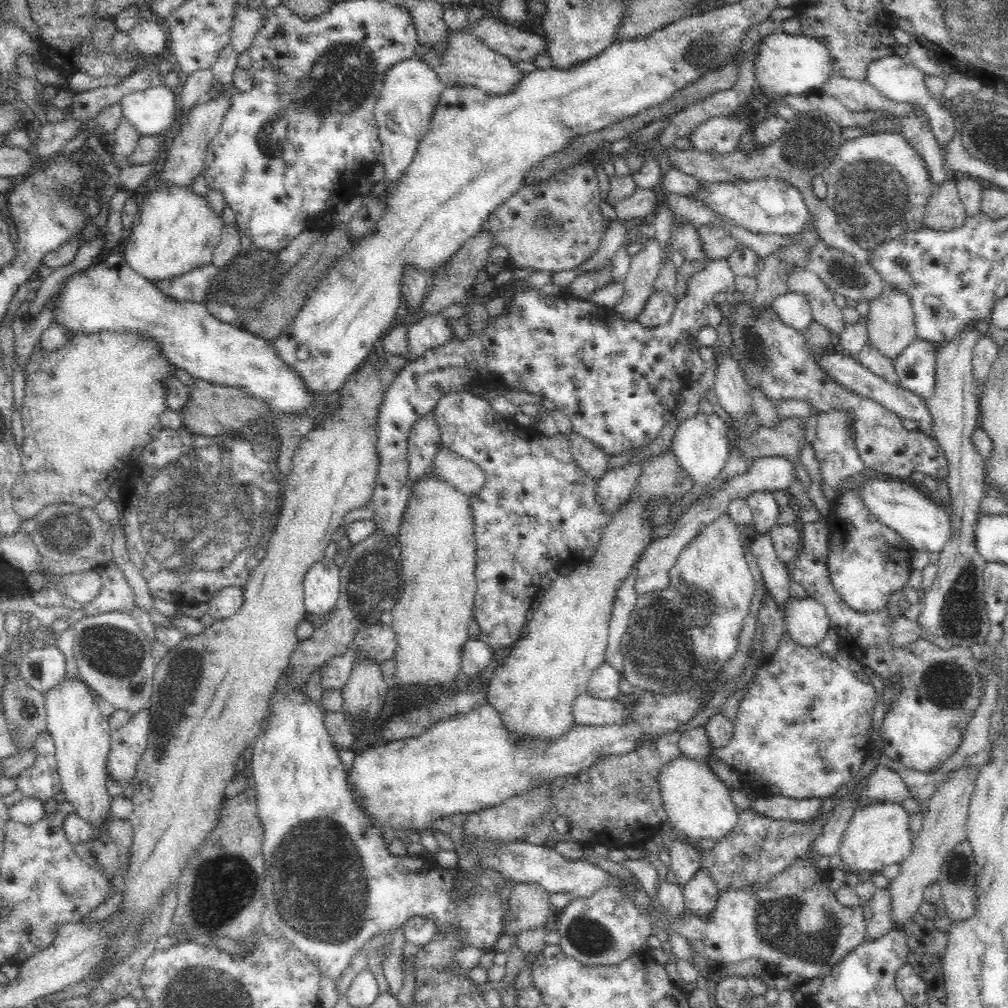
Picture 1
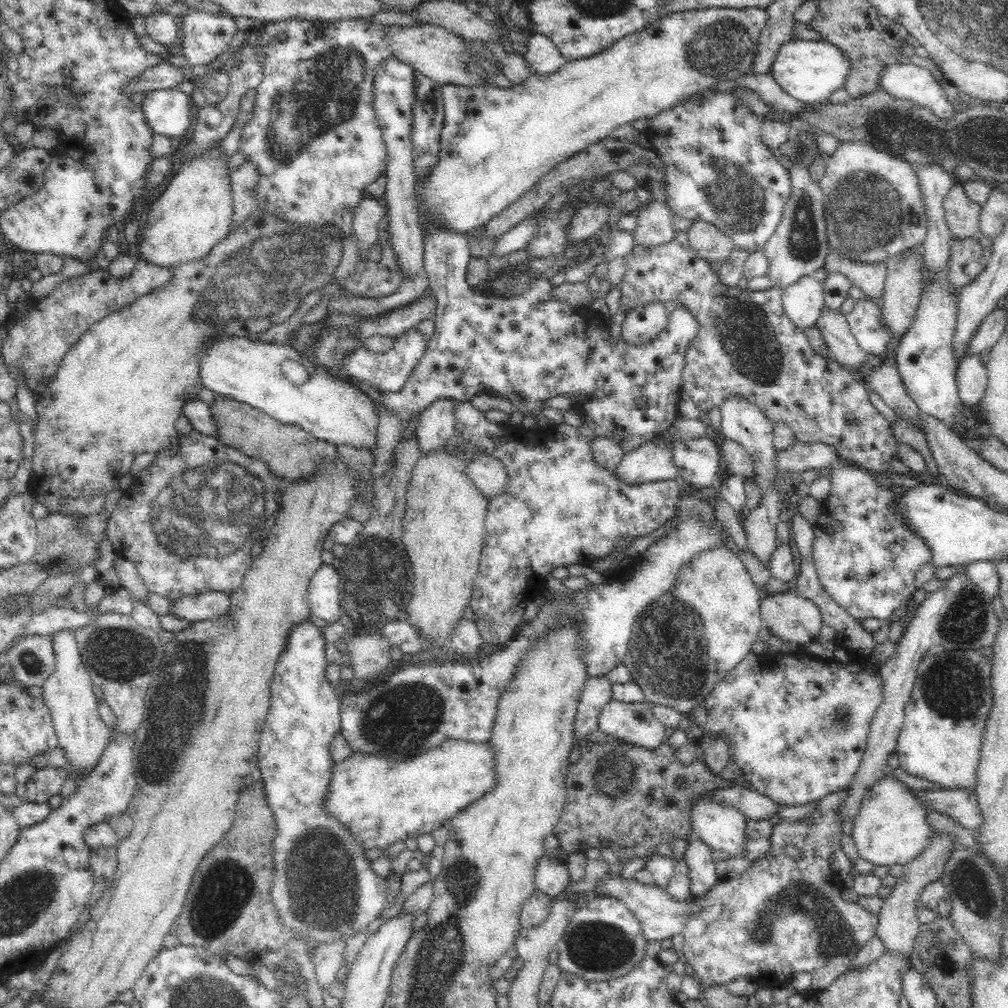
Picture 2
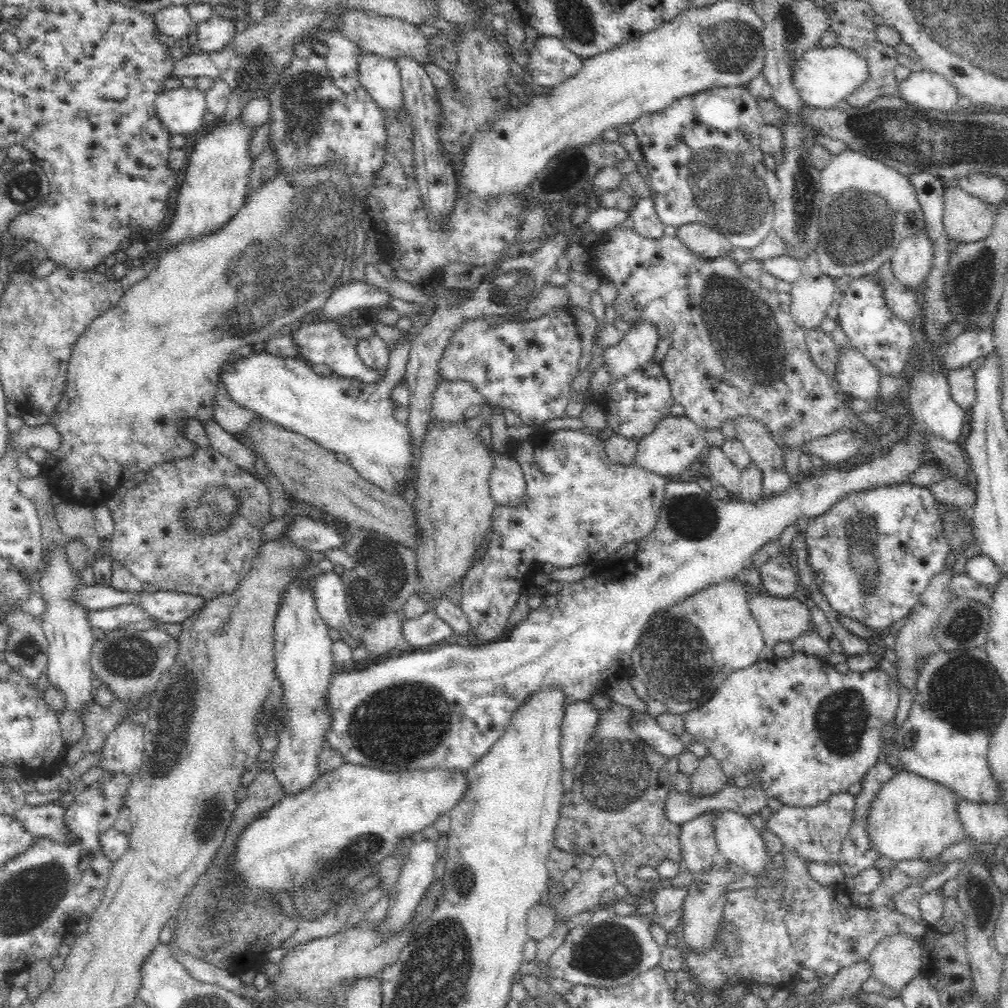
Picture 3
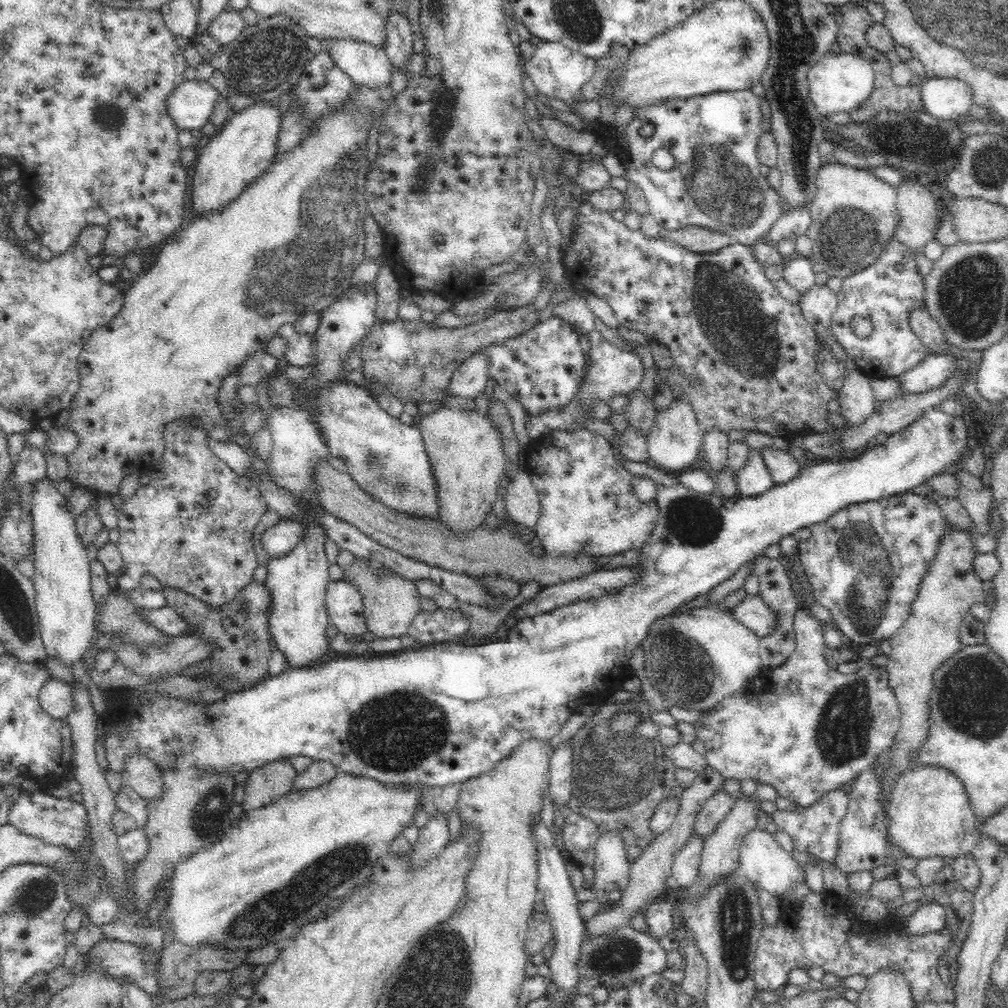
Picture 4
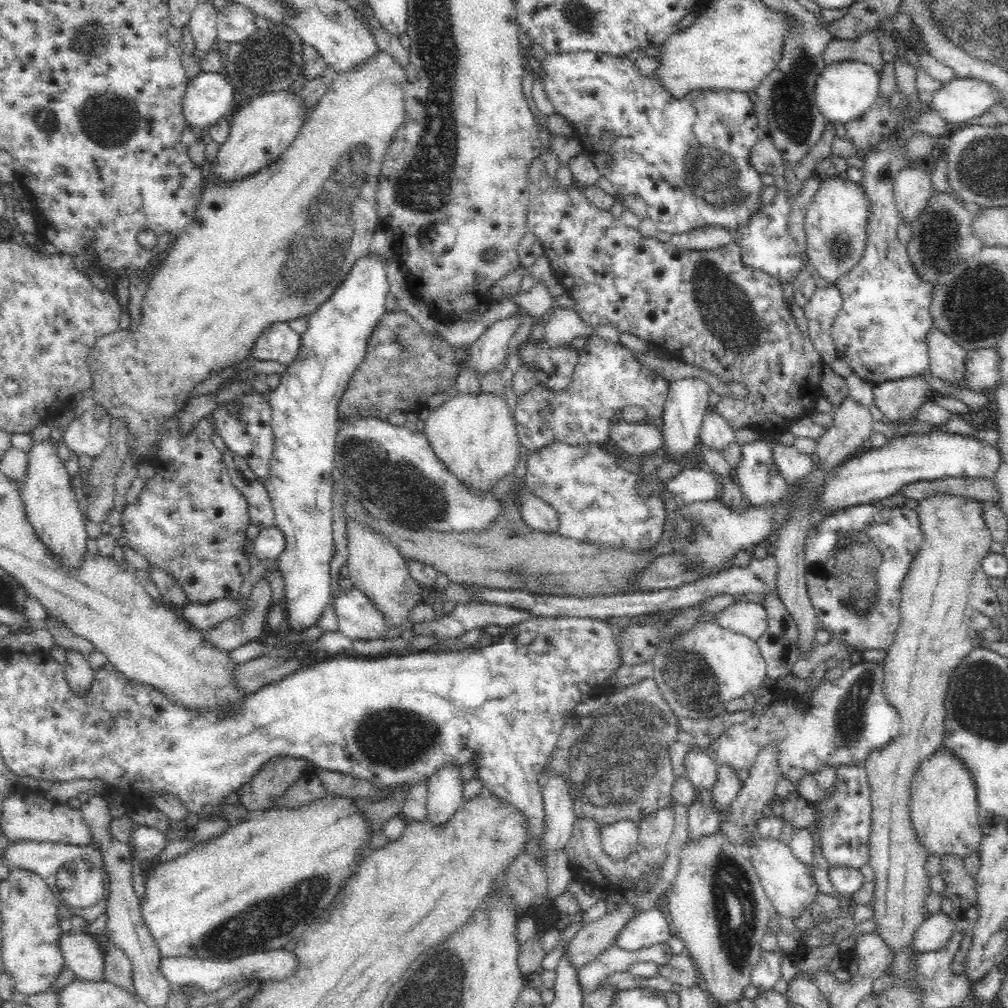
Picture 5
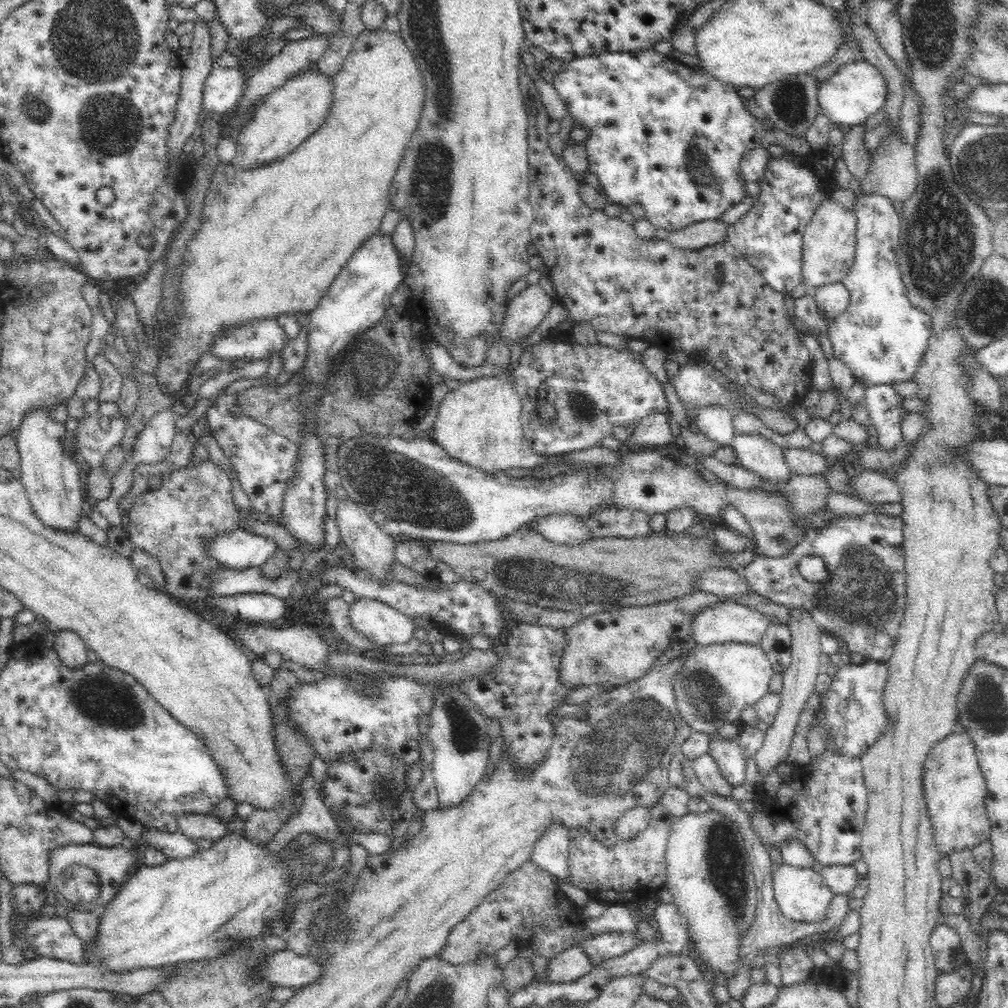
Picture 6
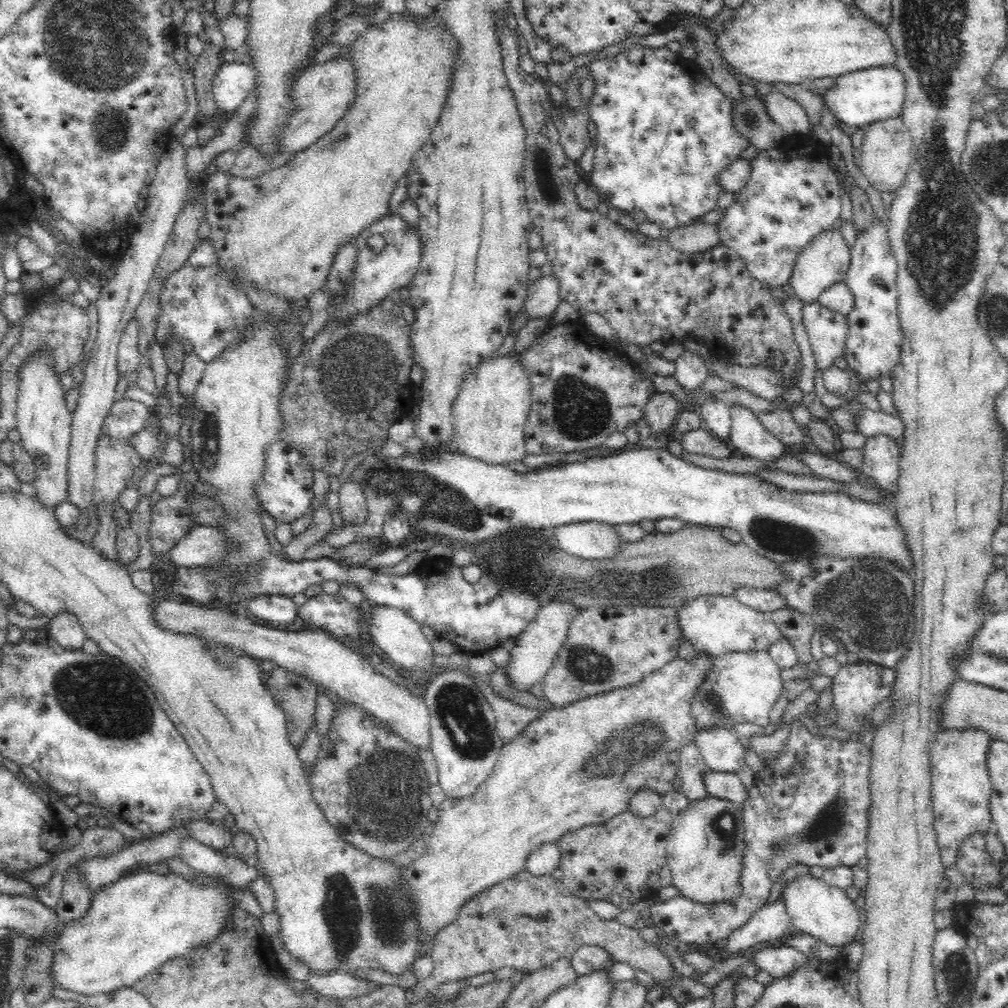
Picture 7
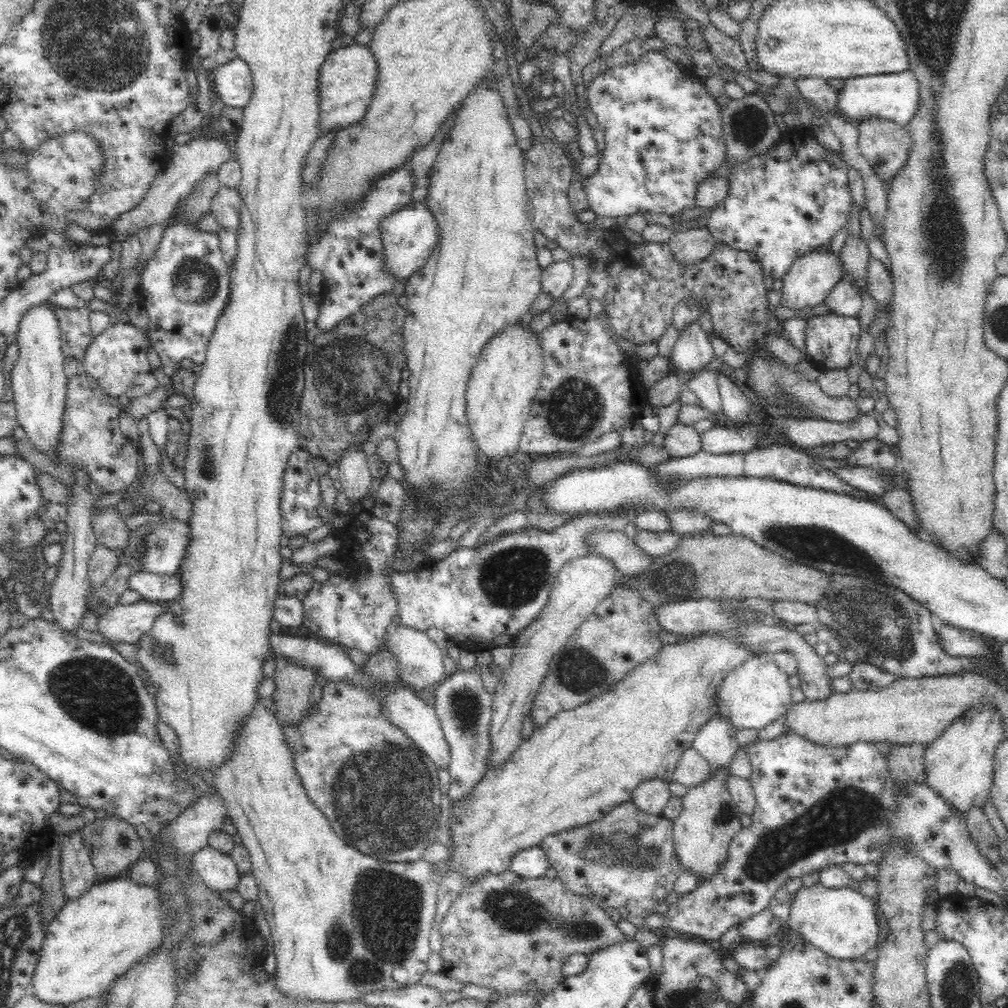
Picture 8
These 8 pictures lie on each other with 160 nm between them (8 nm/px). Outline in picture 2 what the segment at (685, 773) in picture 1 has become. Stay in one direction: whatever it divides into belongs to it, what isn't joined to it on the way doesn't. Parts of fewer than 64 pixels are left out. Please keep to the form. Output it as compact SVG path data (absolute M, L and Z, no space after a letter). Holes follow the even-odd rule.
M695 799L692 807L692 834L710 849L724 853L725 859L744 857L748 846L748 824L738 809L728 805L714 803L712 799Z

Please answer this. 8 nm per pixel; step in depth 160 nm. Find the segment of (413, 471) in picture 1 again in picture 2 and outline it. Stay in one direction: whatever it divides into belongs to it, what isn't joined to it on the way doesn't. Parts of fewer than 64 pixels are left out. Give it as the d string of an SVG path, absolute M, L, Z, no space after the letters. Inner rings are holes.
M440 398L419 415L417 439L420 450L430 452L443 446L456 430L456 399Z

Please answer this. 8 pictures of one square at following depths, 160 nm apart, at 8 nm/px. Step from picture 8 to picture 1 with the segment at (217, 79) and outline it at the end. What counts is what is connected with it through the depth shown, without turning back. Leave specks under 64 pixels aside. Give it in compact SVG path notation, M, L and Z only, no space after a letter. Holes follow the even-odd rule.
M165 84L124 95L121 105L125 119L144 136L163 135L180 119L176 112L174 88Z

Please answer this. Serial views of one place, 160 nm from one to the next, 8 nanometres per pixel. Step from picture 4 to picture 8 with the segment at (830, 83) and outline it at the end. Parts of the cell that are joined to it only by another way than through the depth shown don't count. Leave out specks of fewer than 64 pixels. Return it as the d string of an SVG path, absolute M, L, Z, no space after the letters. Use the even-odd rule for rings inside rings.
M904 71L899 73L857 76L845 80L839 90L837 108L844 117L876 118L894 121L896 124L907 125L916 114L919 103L919 84L914 73Z

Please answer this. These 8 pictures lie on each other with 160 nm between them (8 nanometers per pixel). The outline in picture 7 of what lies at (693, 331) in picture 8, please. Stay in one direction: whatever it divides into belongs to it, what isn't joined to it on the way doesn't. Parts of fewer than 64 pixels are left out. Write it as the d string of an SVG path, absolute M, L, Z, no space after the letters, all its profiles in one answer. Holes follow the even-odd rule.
M685 349L685 352L674 361L675 372L673 378L678 385L686 389L698 389L709 377L709 364L695 352Z

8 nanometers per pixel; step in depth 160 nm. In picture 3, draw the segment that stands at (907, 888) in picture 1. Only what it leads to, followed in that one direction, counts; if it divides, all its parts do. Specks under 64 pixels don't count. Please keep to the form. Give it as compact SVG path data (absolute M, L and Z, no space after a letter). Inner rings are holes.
M896 933L887 936L878 943L878 948L874 948L868 960L870 977L900 998L906 984L921 974L923 951L924 948L910 935Z

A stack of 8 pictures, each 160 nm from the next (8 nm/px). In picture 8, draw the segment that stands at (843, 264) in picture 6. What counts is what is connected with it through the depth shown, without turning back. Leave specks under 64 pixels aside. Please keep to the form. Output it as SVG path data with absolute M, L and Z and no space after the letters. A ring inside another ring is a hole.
M825 247L818 248L796 259L781 279L781 306L797 311L815 307L825 302L828 293L841 280L840 259L838 254L830 253Z

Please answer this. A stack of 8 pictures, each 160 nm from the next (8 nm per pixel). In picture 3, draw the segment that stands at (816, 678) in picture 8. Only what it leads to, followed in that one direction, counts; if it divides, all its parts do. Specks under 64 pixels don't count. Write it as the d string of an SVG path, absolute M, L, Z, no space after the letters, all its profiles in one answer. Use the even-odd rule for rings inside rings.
M752 592L746 601L768 646L760 653L759 660L774 658L772 648L776 644L790 644L793 638L806 632L811 620L808 603L799 595L778 598L766 592Z

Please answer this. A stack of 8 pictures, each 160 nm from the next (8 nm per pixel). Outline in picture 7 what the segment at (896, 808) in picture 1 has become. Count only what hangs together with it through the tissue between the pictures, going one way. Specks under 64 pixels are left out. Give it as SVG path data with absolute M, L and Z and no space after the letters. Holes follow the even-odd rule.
M979 728L946 729L939 732L935 743L931 744L931 797L934 816L934 829L937 835L939 854L943 868L956 868L958 850L962 842L977 831L986 834L991 822L991 808L988 801L991 797L991 778L987 767L988 749L993 738L987 731Z

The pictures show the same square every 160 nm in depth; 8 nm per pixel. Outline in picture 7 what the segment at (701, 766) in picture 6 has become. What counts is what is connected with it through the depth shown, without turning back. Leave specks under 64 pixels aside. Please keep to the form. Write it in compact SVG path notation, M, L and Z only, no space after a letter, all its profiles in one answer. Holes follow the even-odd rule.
M708 769L703 776L708 794L742 805L748 798L747 789L736 772L716 772Z

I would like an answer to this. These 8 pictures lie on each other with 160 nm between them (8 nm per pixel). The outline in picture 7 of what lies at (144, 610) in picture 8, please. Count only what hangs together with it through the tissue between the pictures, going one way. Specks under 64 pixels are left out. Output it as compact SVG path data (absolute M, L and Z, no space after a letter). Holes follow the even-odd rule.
M167 599L155 601L152 602L152 610L154 621L160 629L176 635L198 635L208 641L228 644L259 662L272 660L276 665L290 672L297 672L318 686L331 690L342 700L361 706L373 718L388 724L388 728L408 744L432 752L430 713L423 697L412 693L406 684L399 685L376 673L368 659L346 647L342 640L334 639L330 633L304 628L293 631L279 630L276 626L272 628L254 624L246 616L229 616L206 606L192 605L191 602L180 603Z

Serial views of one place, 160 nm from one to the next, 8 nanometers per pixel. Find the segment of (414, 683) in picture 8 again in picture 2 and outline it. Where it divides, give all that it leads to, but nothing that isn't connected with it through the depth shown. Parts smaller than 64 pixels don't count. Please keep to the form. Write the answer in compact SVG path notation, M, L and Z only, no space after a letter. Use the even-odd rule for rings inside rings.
M323 564L313 574L308 587L310 615L326 624L340 621L342 584L336 569Z

